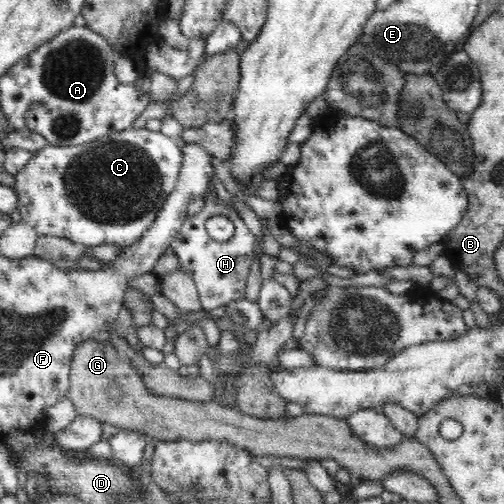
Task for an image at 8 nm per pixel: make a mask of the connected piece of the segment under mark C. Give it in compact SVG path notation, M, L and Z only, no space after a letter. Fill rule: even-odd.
M131 127L120 132L112 133L106 137L97 138L95 141L87 142L83 145L56 146L49 144L42 150L36 151L36 155L14 176L16 179L14 190L16 195L18 195L18 212L20 212L22 220L26 221L39 235L68 238L68 240L86 245L88 248L104 243L114 243L120 247L120 250L124 250L143 236L147 228L152 224L152 221L157 217L158 211L167 201L168 196L174 192L183 163L183 152L180 151L180 148L176 145L175 139L175 137L166 136L160 131Z

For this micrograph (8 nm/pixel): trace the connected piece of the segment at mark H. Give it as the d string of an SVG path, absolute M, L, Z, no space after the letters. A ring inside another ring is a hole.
M206 202L199 213L189 215L182 223L171 247L178 257L181 269L191 275L192 280L196 283L200 303L204 310L212 310L212 308L218 308L233 300L244 299L248 272L254 259L255 241L254 234L246 227L238 212L215 202ZM216 214L226 216L235 226L235 233L226 242L212 239L204 227L206 220Z

